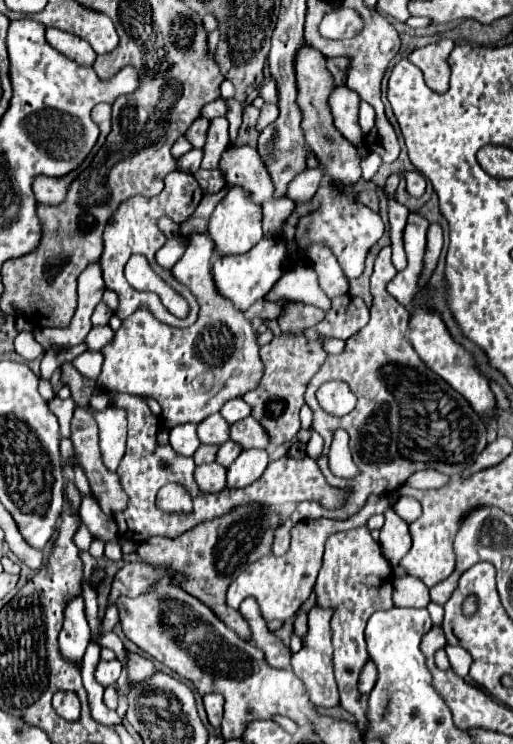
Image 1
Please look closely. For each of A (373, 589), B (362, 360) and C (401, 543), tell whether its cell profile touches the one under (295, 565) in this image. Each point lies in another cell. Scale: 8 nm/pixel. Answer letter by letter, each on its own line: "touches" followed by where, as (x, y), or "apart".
A: touches (324, 548)
B: touches (327, 518)
C: touches (388, 503)

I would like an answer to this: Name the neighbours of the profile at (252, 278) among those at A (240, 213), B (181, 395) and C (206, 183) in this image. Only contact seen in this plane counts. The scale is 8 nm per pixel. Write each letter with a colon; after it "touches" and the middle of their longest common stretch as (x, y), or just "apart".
A: touches (239, 254)
B: touches (218, 290)
C: apart

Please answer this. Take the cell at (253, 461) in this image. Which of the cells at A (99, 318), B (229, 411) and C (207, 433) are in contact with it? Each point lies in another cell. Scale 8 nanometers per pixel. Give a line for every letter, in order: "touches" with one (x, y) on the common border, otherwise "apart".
A: apart
B: apart
C: apart

